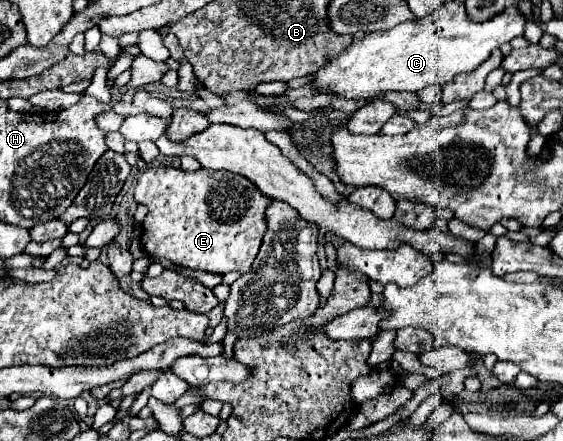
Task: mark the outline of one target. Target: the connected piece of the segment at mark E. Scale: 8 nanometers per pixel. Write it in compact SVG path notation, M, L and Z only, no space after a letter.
M149 168L139 176L139 184L135 188L135 200L147 206L147 216L141 224L141 250L149 258L165 258L173 264L187 266L193 270L227 274L239 272L247 274L257 250L261 246L265 234L265 208L269 206L269 198L257 190L249 178L241 174L233 174L229 170L207 170L199 168L195 172L185 172L181 168Z

